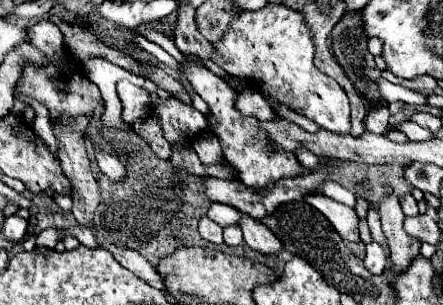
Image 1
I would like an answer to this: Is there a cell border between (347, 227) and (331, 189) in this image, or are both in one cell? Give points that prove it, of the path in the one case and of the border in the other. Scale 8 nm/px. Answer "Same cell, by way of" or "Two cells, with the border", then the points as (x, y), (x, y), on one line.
Two cells, with the border (319, 192), (338, 203), (354, 209)

